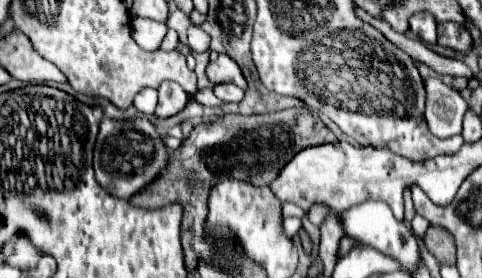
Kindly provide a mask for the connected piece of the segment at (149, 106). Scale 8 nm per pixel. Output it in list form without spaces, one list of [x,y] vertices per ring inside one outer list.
[[[142,89],[136,95],[136,99],[134,99],[134,107],[140,113],[144,113],[144,115],[152,115],[156,105],[158,105],[158,93],[156,93],[156,89]]]

